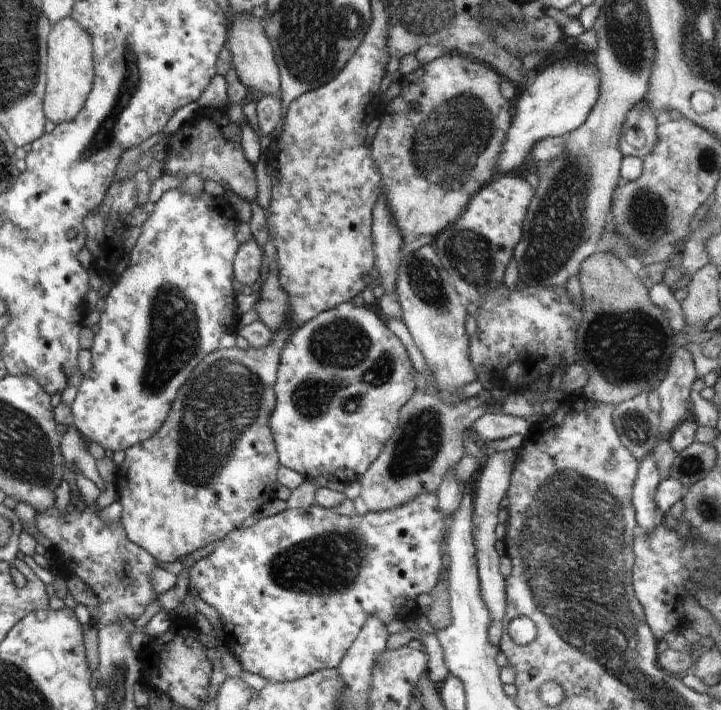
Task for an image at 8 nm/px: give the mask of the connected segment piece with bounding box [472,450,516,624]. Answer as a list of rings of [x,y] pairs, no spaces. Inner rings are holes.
[[[514,450],[493,451],[487,457],[482,468],[478,472],[478,486],[476,486],[476,498],[473,502],[472,538],[474,538],[475,556],[479,569],[479,582],[482,600],[496,624],[500,624],[506,614],[506,590],[504,578],[500,575],[500,556],[496,552],[495,529],[498,523],[498,513],[502,508],[500,503],[506,497],[510,485],[511,473],[515,464]]]

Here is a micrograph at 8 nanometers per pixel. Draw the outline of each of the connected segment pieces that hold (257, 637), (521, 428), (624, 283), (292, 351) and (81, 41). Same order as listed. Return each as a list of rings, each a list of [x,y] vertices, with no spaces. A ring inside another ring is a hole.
[[[426,492],[418,498],[404,502],[390,510],[369,510],[364,516],[353,514],[352,516],[340,516],[330,509],[311,505],[308,508],[286,509],[276,516],[261,518],[248,522],[245,526],[230,532],[213,551],[196,563],[189,570],[190,587],[206,604],[214,608],[220,615],[221,641],[224,646],[232,652],[244,671],[264,677],[270,682],[289,682],[309,676],[323,669],[334,669],[340,665],[346,652],[352,647],[354,640],[358,637],[364,622],[370,616],[376,616],[382,624],[390,624],[394,620],[406,621],[420,617],[422,609],[418,606],[416,598],[420,594],[429,594],[430,590],[438,584],[444,575],[445,555],[444,538],[448,520],[446,514],[438,510],[436,493]]]
[[[487,413],[476,420],[472,428],[480,436],[477,445],[483,446],[486,441],[505,439],[516,434],[526,436],[533,424],[512,414]]]
[[[606,251],[596,252],[586,258],[577,277],[582,285],[583,304],[582,320],[574,336],[574,344],[578,350],[576,363],[588,373],[582,396],[613,406],[634,399],[640,394],[656,391],[666,378],[668,364],[672,360],[672,354],[676,352],[676,347],[674,331],[670,328],[665,313],[651,302],[649,289],[643,286],[635,269]]]
[[[349,301],[306,322],[284,342],[273,387],[276,404],[268,426],[279,464],[306,479],[335,476],[346,486],[360,481],[394,433],[398,412],[414,394],[414,370],[401,341],[363,305]]]
[[[71,17],[52,25],[47,39],[46,89],[43,110],[46,120],[56,125],[74,120],[86,103],[93,88],[91,36]]]

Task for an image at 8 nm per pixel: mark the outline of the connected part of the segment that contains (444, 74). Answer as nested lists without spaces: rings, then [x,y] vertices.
[[[445,53],[433,62],[428,62],[418,69],[410,72],[407,76],[399,79],[402,88],[400,94],[394,98],[386,106],[385,110],[379,114],[380,126],[372,140],[370,146],[370,154],[378,166],[381,176],[382,193],[386,196],[386,206],[390,206],[390,214],[394,216],[396,226],[402,230],[403,238],[417,239],[423,235],[430,235],[436,237],[442,230],[456,222],[458,218],[464,214],[468,202],[470,202],[474,193],[478,193],[485,185],[490,184],[496,179],[496,162],[498,162],[498,154],[502,150],[502,144],[506,139],[506,132],[510,128],[510,120],[512,119],[512,104],[510,99],[507,100],[502,96],[500,86],[504,78],[494,70],[494,68],[472,62],[472,60],[464,59],[462,56],[451,56]]]

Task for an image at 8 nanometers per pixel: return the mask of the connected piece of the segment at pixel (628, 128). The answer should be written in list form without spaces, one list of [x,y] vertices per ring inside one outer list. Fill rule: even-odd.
[[[646,99],[634,104],[620,128],[618,148],[623,157],[636,156],[644,160],[658,146],[658,126],[661,119],[652,112]]]

